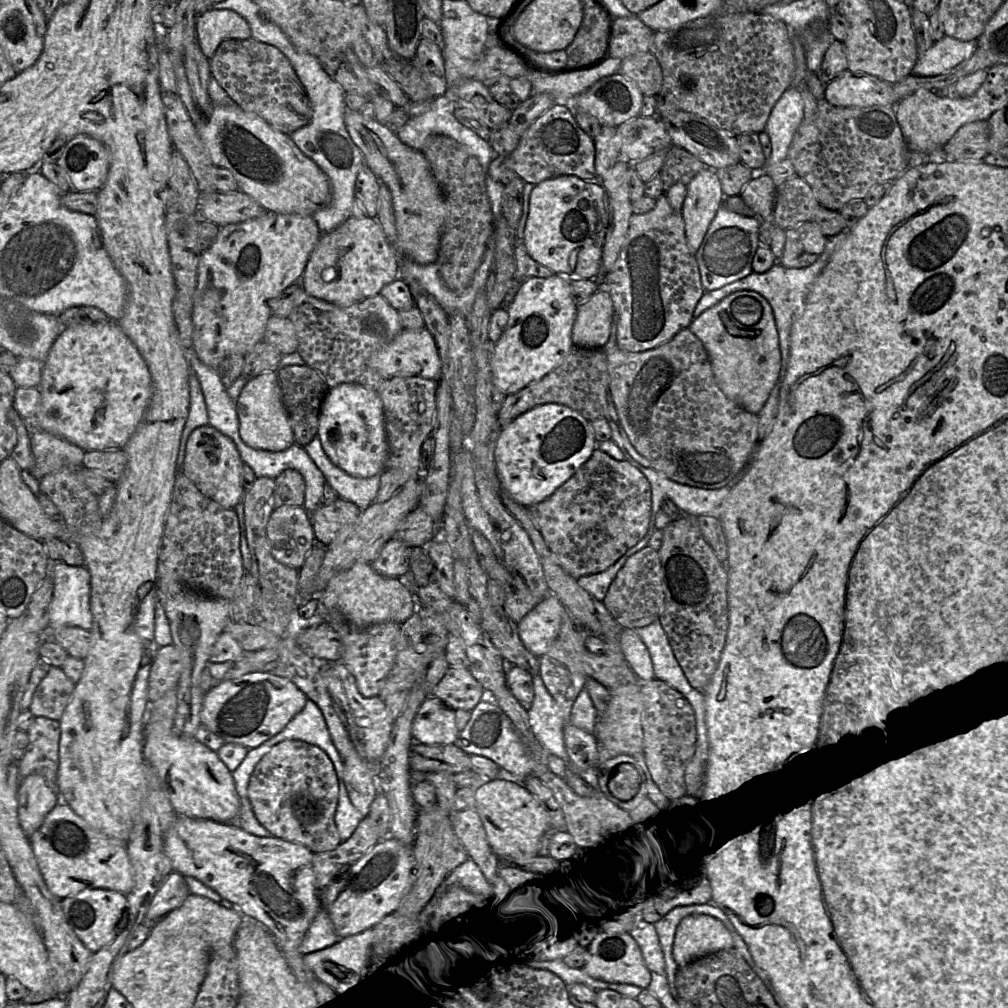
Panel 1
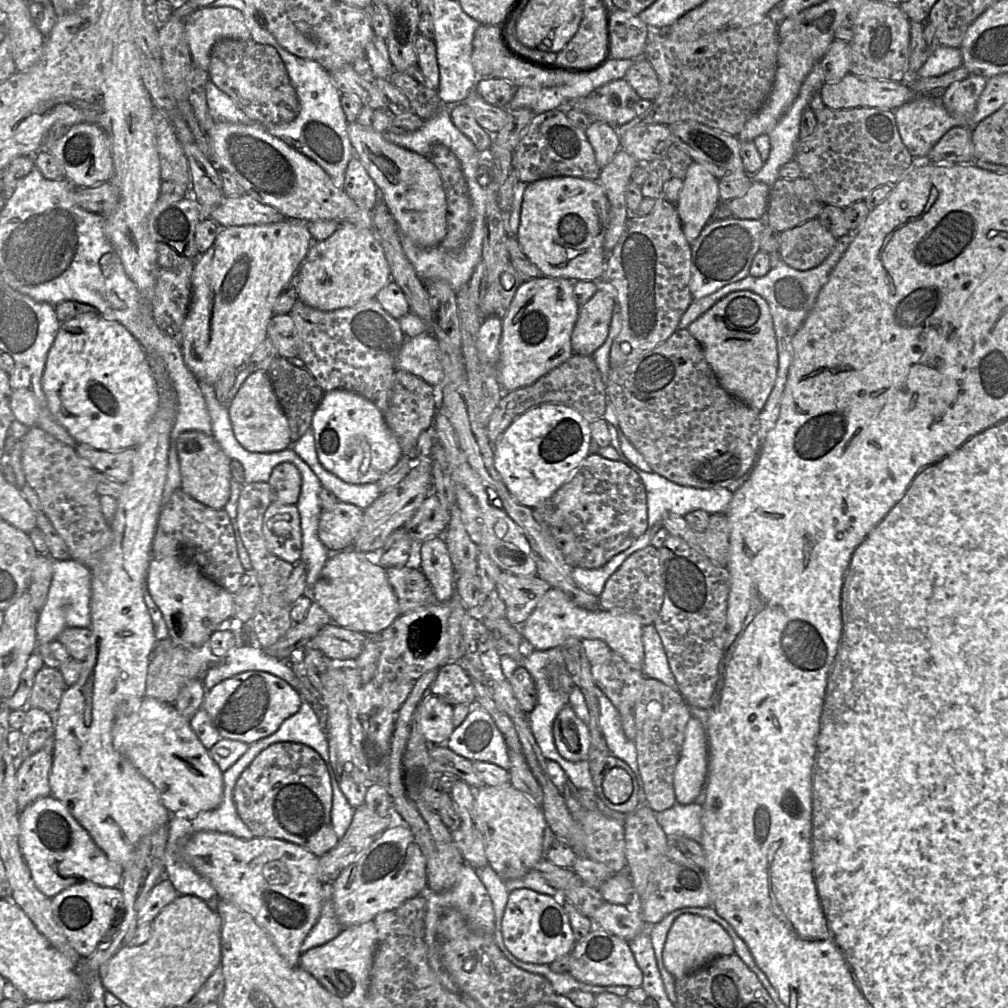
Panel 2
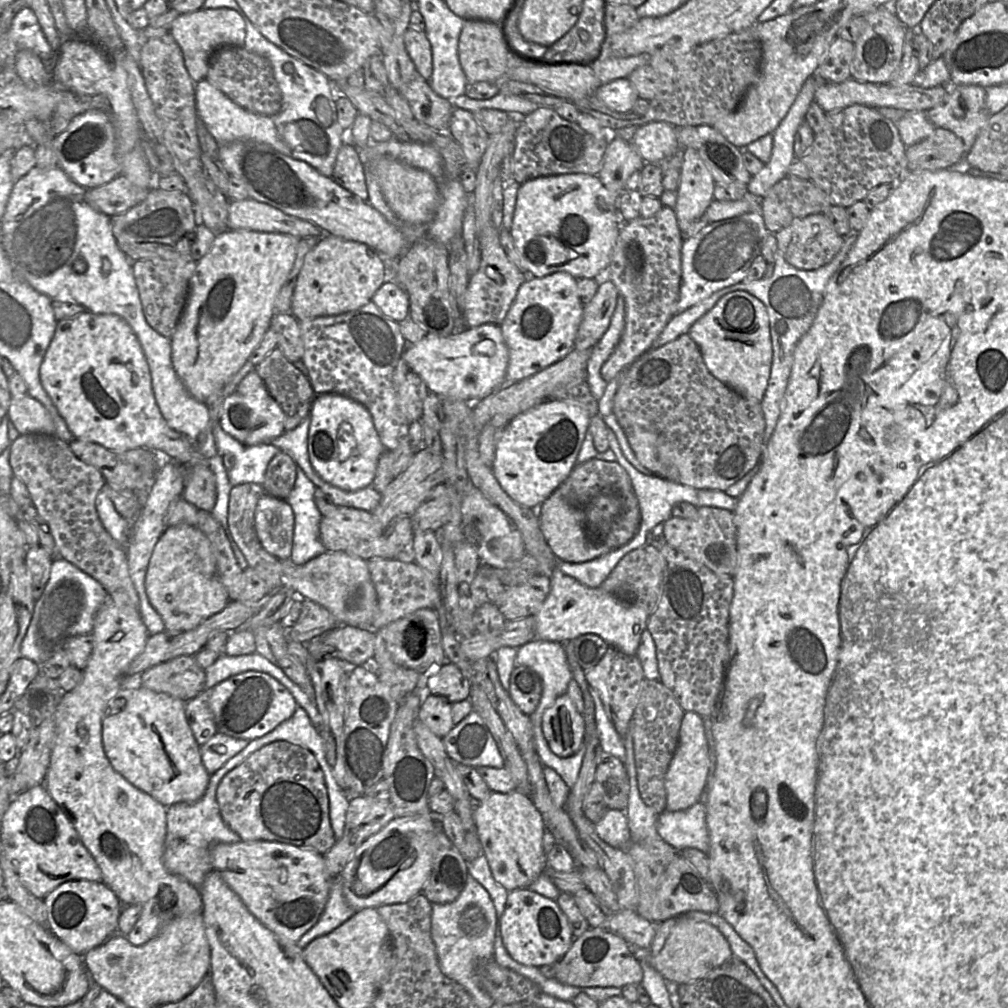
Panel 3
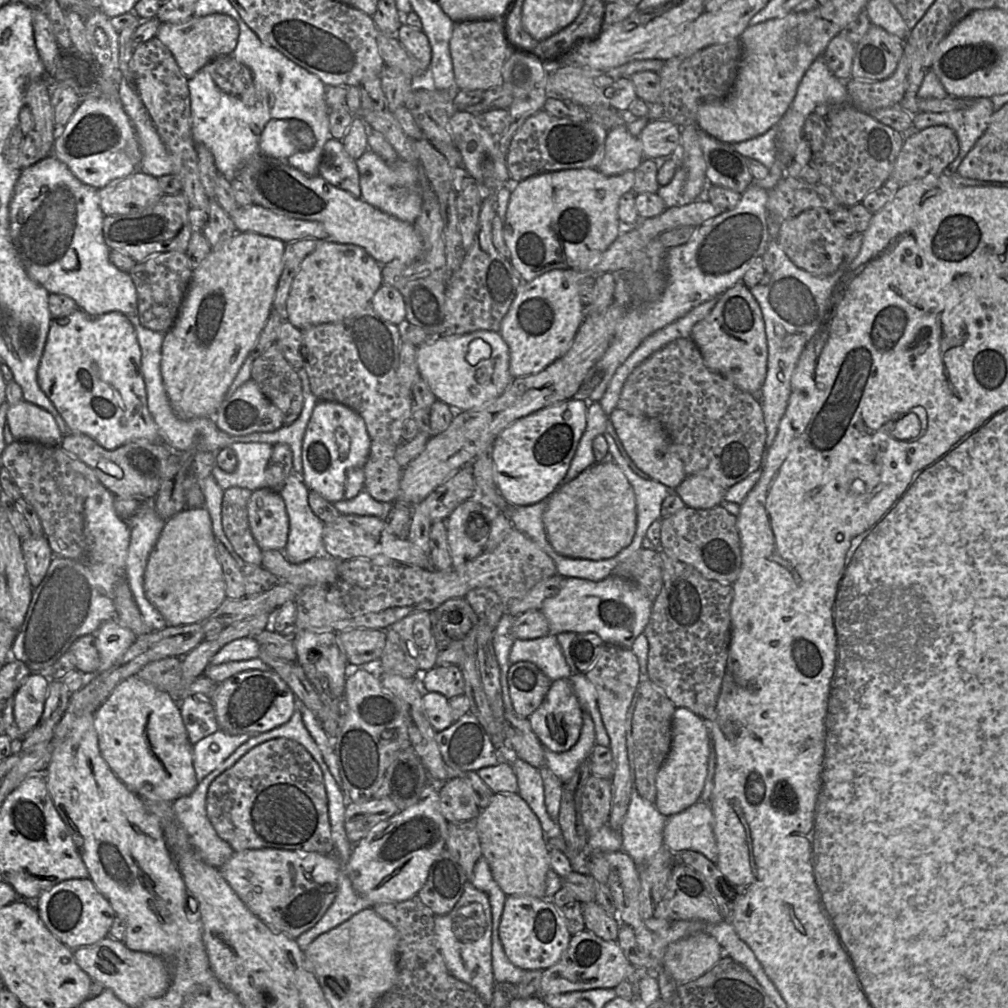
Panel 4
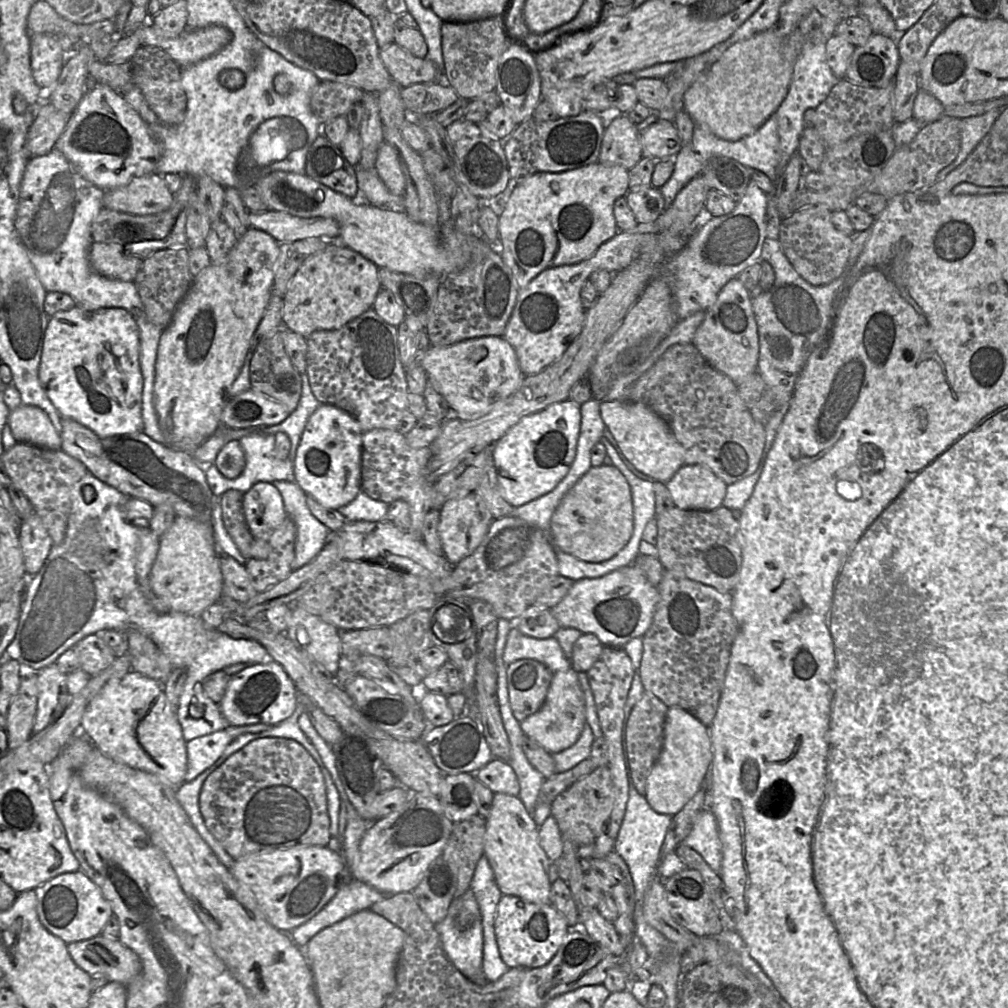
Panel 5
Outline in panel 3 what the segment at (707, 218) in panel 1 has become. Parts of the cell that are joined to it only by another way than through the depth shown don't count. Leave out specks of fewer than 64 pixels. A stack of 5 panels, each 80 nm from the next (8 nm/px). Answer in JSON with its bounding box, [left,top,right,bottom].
[674,148,716,232]

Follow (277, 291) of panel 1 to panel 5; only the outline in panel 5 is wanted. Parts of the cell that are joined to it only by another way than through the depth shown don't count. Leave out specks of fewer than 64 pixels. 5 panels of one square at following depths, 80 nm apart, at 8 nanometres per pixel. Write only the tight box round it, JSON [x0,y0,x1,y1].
[154,227,279,453]

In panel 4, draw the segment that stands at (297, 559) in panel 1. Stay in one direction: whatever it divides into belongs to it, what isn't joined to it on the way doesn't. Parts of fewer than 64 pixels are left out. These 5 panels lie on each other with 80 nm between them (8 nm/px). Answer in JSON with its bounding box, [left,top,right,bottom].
[247,490,289,551]

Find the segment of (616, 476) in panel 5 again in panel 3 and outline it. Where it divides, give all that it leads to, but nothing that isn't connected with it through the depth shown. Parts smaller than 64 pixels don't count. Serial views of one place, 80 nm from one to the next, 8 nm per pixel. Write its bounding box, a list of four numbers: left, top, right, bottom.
[537,487,612,563]

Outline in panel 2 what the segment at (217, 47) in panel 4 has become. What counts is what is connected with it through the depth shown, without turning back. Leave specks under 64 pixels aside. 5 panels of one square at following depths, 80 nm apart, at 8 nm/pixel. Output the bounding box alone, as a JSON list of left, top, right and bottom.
[184,7,250,70]

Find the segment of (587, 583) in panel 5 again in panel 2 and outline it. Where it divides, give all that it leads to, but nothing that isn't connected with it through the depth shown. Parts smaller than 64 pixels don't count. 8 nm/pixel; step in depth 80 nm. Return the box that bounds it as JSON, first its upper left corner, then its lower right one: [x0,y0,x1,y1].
[521,587,644,670]

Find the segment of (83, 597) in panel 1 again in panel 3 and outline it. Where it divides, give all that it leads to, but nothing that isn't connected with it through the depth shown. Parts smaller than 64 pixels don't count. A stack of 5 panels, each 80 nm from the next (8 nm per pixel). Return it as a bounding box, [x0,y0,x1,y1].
[20,557,108,665]

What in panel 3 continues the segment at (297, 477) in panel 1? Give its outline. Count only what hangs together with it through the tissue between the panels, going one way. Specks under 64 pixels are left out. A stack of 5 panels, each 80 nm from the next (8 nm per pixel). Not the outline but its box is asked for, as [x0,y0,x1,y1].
[263,451,296,500]

